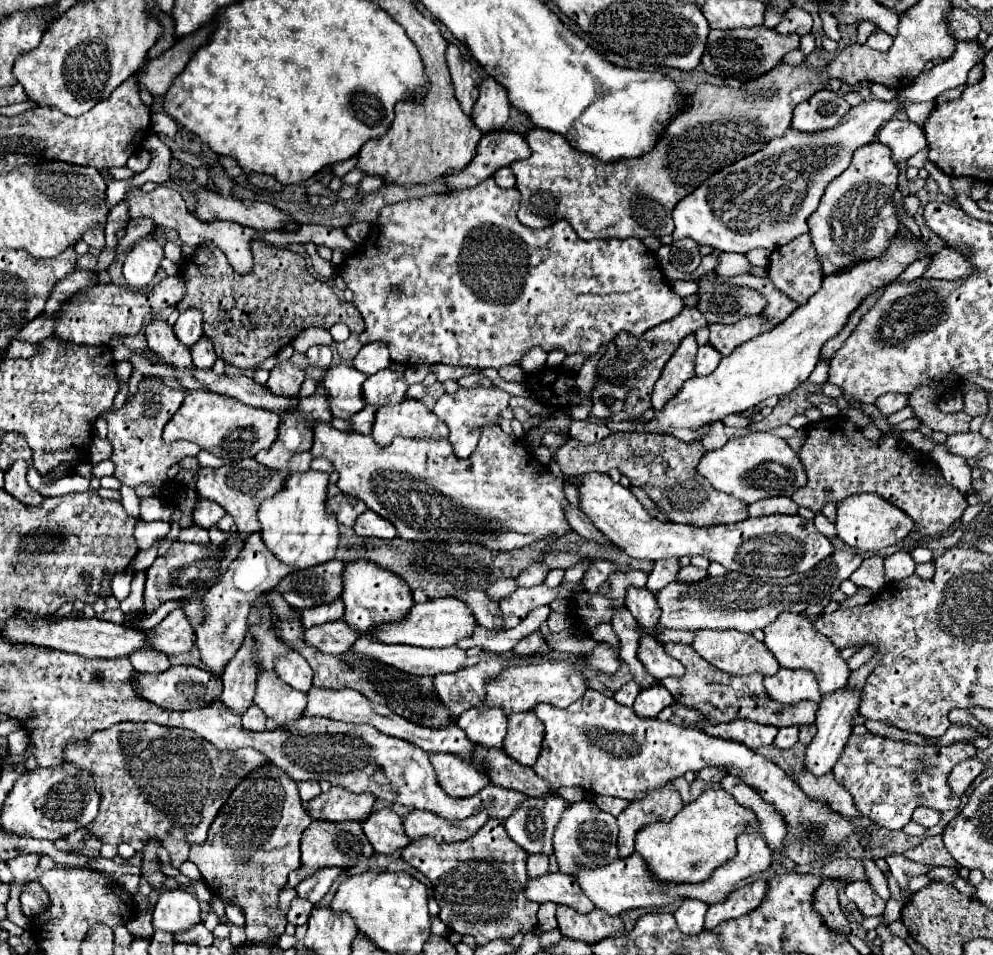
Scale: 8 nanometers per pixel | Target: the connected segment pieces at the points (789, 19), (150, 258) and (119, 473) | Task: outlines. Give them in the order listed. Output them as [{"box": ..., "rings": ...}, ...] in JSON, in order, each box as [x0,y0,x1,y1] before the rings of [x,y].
[{"box":[776,6,812,36],"rings":[[[794,6],[794,8],[790,8],[790,10],[786,12],[784,20],[776,26],[776,30],[778,30],[780,34],[788,34],[788,32],[796,32],[796,34],[800,34],[800,36],[802,36],[802,34],[808,34],[808,32],[812,30],[812,16],[810,16],[806,10]]]},{"box":[124,238,164,288],"rings":[[[142,238],[140,242],[136,242],[124,262],[124,278],[128,286],[146,288],[156,276],[162,258],[164,258],[164,250],[158,242],[150,238]]]},{"box":[102,376,200,498],"rings":[[[144,376],[138,384],[138,392],[126,400],[126,404],[118,410],[106,410],[102,412],[102,418],[108,424],[108,440],[114,448],[112,462],[116,464],[114,476],[126,484],[126,486],[138,486],[140,482],[152,482],[156,486],[164,486],[168,492],[164,492],[168,498],[174,496],[176,484],[166,478],[166,470],[176,464],[184,456],[196,456],[200,448],[192,442],[178,440],[178,442],[164,442],[162,430],[168,424],[168,420],[174,416],[174,412],[180,408],[186,392],[182,388],[170,388],[162,382],[162,378],[156,376]]]}]

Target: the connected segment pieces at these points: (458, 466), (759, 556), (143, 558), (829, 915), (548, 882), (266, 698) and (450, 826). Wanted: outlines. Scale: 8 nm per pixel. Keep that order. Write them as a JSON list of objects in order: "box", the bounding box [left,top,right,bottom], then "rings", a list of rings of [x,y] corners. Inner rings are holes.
[{"box":[312,422,570,550],"rings":[[[312,422],[314,458],[328,458],[340,474],[338,488],[344,494],[360,498],[370,510],[390,520],[398,536],[404,540],[444,540],[444,542],[476,542],[490,550],[514,550],[534,544],[546,536],[562,536],[570,530],[562,506],[566,496],[562,478],[556,478],[544,464],[538,464],[532,454],[518,442],[516,436],[506,434],[498,424],[484,428],[478,448],[470,458],[456,458],[448,438],[416,440],[396,438],[390,446],[380,448],[372,436],[358,432],[336,430],[330,422]]]},{"box":[578,472,834,578],"rings":[[[588,472],[580,476],[578,484],[580,510],[592,520],[592,524],[616,546],[620,546],[632,558],[644,560],[664,560],[664,558],[682,558],[682,556],[706,556],[708,560],[720,562],[726,570],[736,570],[750,576],[766,578],[786,578],[796,572],[812,570],[820,560],[834,552],[832,542],[820,534],[812,520],[806,520],[798,514],[794,516],[762,516],[746,518],[730,526],[688,526],[674,522],[660,522],[650,516],[638,498],[616,484],[608,474]]]},{"box":[130,540,166,572],"rings":[[[158,540],[150,550],[138,552],[138,554],[132,558],[132,562],[130,562],[130,570],[132,570],[132,572],[146,570],[146,568],[154,562],[154,558],[156,558],[156,554],[158,554],[158,550],[160,550],[160,546],[162,546],[164,542],[166,542],[166,540]]]},{"box":[812,880,850,930],"rings":[[[824,880],[820,884],[820,888],[816,888],[816,892],[814,892],[812,906],[824,918],[828,928],[832,928],[832,930],[846,928],[846,930],[850,930],[848,920],[844,918],[844,914],[840,910],[840,904],[838,904],[838,890],[840,888],[844,888],[844,884],[840,884],[840,880]]]},{"box":[524,872,594,912],"rings":[[[548,872],[538,878],[530,878],[524,894],[528,900],[534,902],[556,902],[556,904],[566,904],[572,906],[578,912],[590,912],[594,904],[582,894],[578,882],[574,876],[564,874],[564,872]]]},{"box":[254,672,306,726],"rings":[[[262,672],[256,680],[254,704],[282,726],[302,716],[306,708],[306,696],[288,688],[288,684],[284,684],[276,672]]]},{"box":[404,810,488,842],"rings":[[[412,810],[404,818],[404,830],[410,840],[416,840],[420,836],[432,836],[438,842],[454,842],[454,840],[464,840],[468,836],[474,836],[474,832],[486,820],[488,820],[488,812],[478,812],[476,816],[470,816],[468,820],[462,822],[450,822],[432,812]]]}]

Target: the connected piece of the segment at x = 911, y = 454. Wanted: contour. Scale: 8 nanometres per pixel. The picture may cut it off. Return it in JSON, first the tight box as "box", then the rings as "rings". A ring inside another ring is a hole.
{"box":[792,414,968,542],"rings":[[[842,414],[808,424],[806,442],[798,450],[798,456],[804,464],[808,484],[796,490],[792,500],[814,512],[820,512],[828,500],[840,502],[852,494],[874,492],[896,504],[914,520],[916,530],[912,532],[912,540],[918,542],[948,532],[968,508],[966,494],[944,480],[938,464],[928,454],[912,450],[910,444],[894,432],[882,432],[880,440],[872,442],[864,436],[864,428]]]}

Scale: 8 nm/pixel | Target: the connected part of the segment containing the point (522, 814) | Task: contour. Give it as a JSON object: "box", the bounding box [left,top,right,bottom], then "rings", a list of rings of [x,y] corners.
{"box":[506,792,568,854],"rings":[[[556,792],[544,798],[528,796],[512,816],[506,820],[508,836],[526,852],[552,854],[552,836],[554,828],[560,822],[562,812],[568,802]]]}

